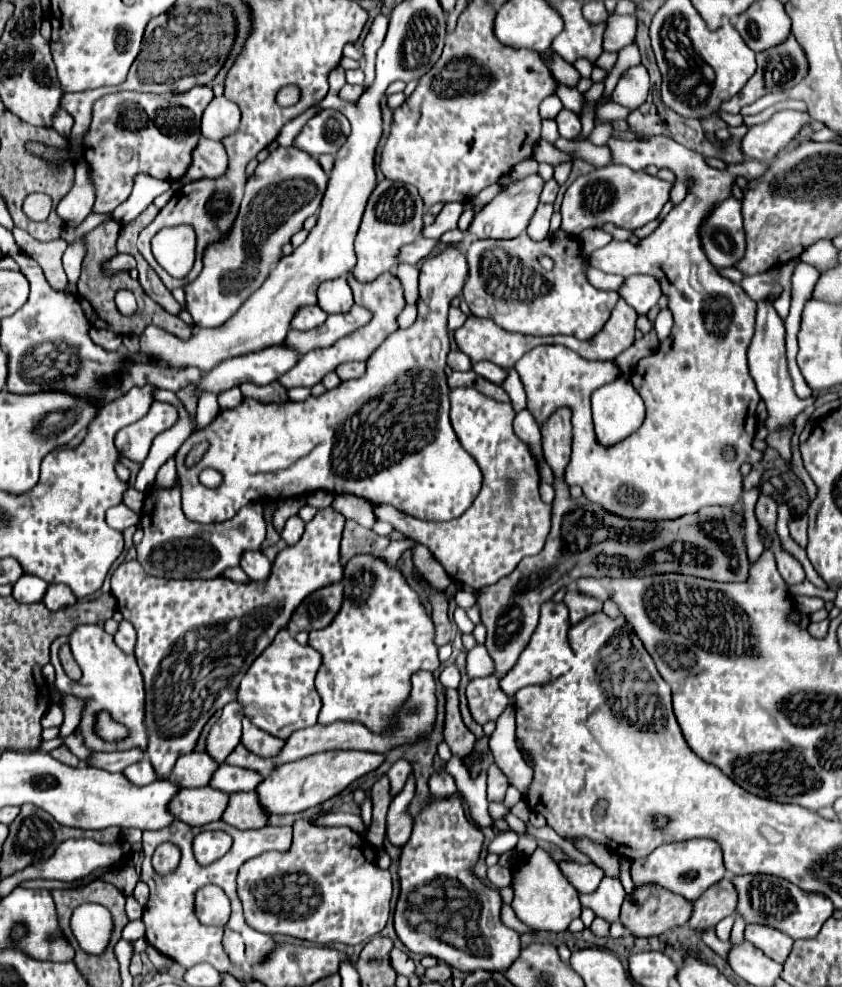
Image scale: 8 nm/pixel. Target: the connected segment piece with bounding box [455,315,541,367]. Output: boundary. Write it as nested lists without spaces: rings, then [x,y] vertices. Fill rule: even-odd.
[[[469,315],[465,325],[455,331],[455,343],[465,355],[471,357],[473,363],[487,359],[487,361],[491,361],[499,367],[513,367],[527,351],[541,345],[541,337],[531,337],[531,335],[521,335],[521,333],[507,333],[499,325],[495,325],[491,319],[479,319],[475,315]]]

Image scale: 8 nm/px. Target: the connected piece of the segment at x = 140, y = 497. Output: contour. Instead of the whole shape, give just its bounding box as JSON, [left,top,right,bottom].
[123,486,145,513]

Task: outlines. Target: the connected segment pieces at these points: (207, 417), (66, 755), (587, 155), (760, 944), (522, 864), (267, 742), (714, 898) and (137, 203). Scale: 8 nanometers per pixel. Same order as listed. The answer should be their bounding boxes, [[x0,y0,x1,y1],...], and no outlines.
[[195,393,219,431],[51,747,79,765],[553,139,611,167],[745,925,793,963],[511,847,581,933],[241,717,283,757],[689,877,737,931],[113,173,169,225]]

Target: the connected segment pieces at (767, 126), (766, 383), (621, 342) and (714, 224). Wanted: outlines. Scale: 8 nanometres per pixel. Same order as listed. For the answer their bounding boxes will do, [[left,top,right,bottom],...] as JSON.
[[741,111,811,161],[749,301,813,431],[565,299,637,361],[699,197,745,267]]

